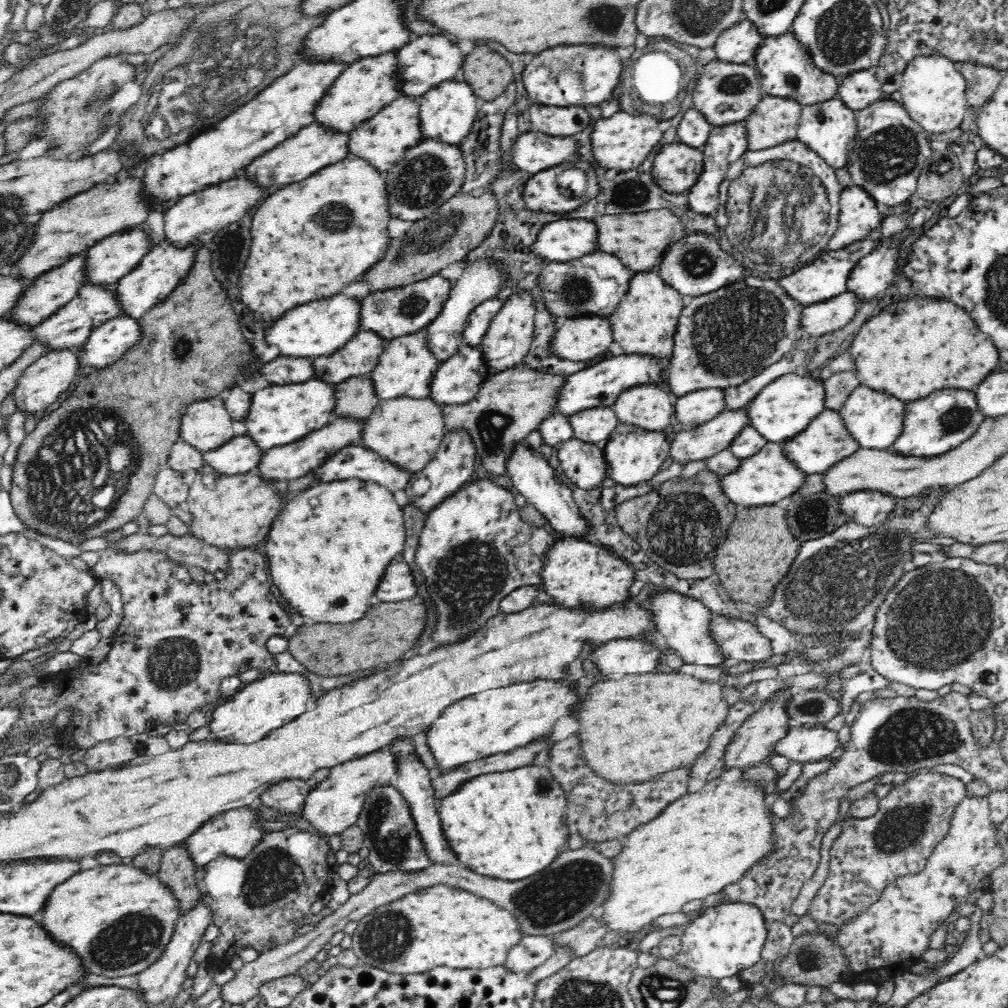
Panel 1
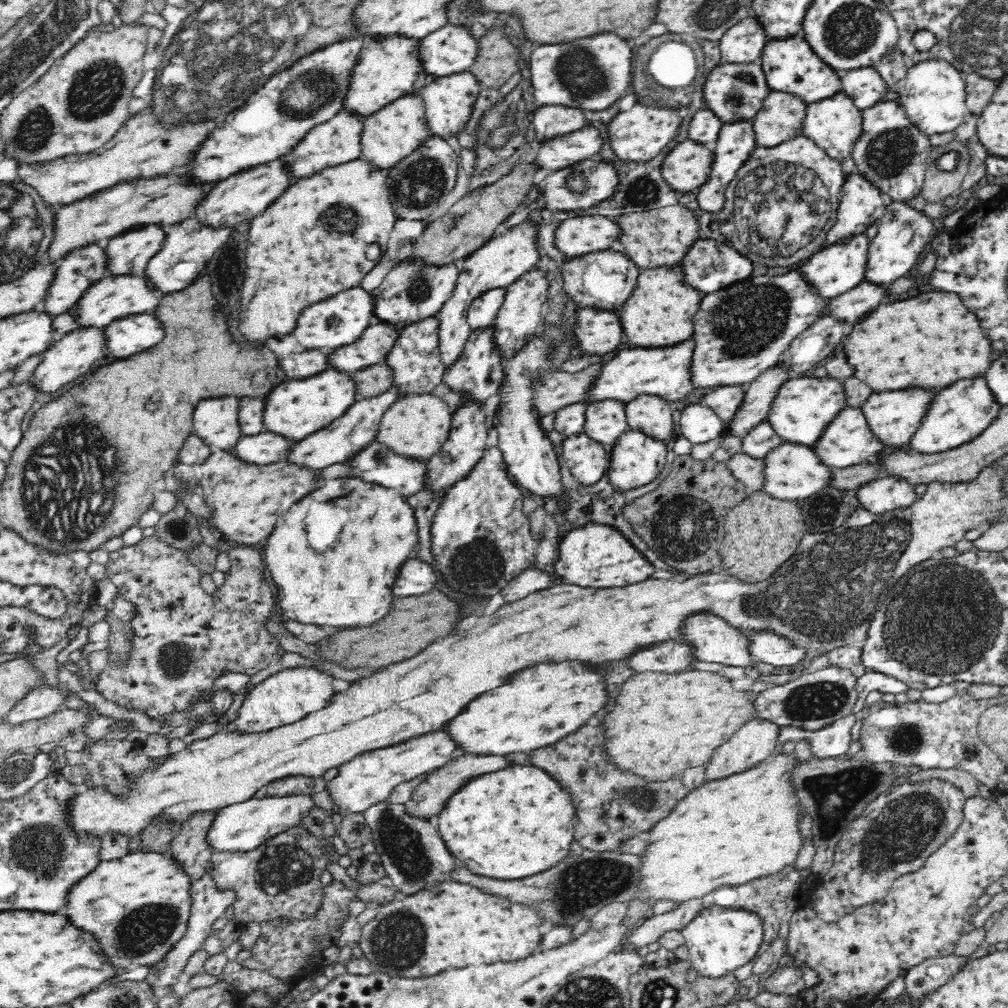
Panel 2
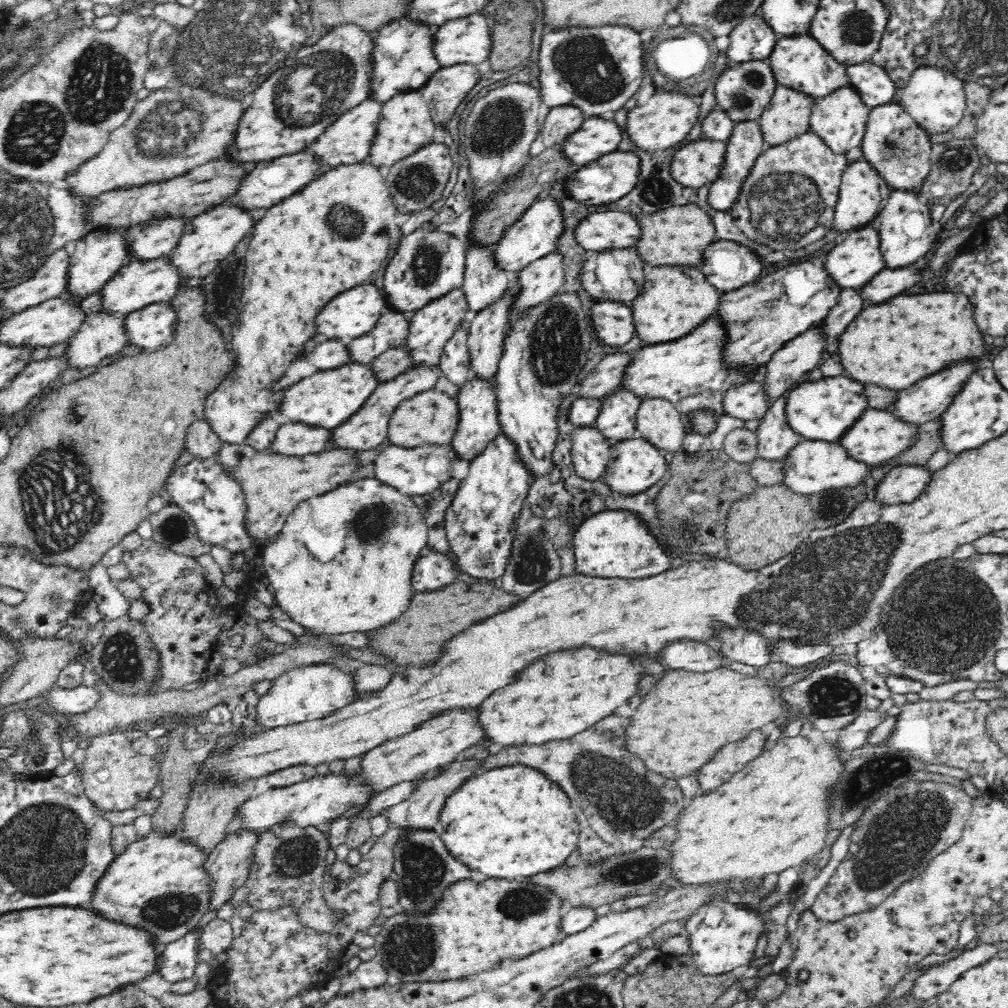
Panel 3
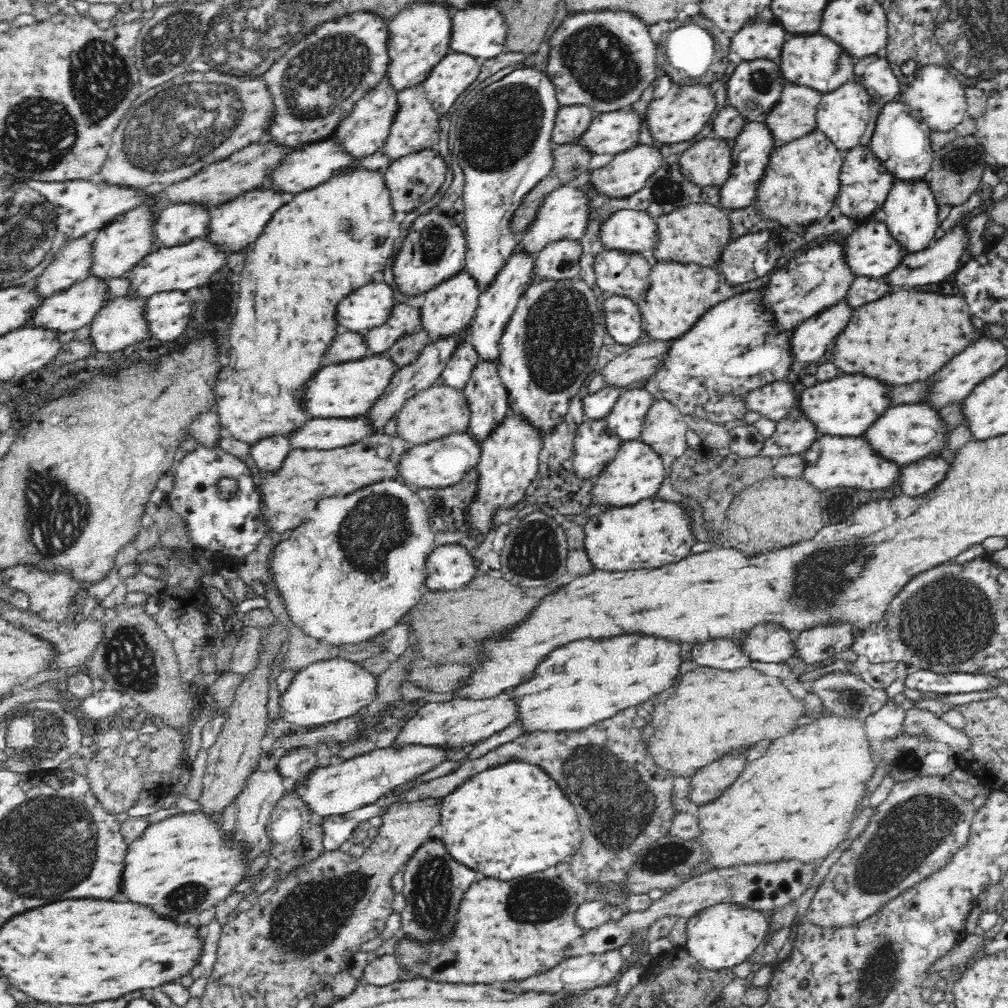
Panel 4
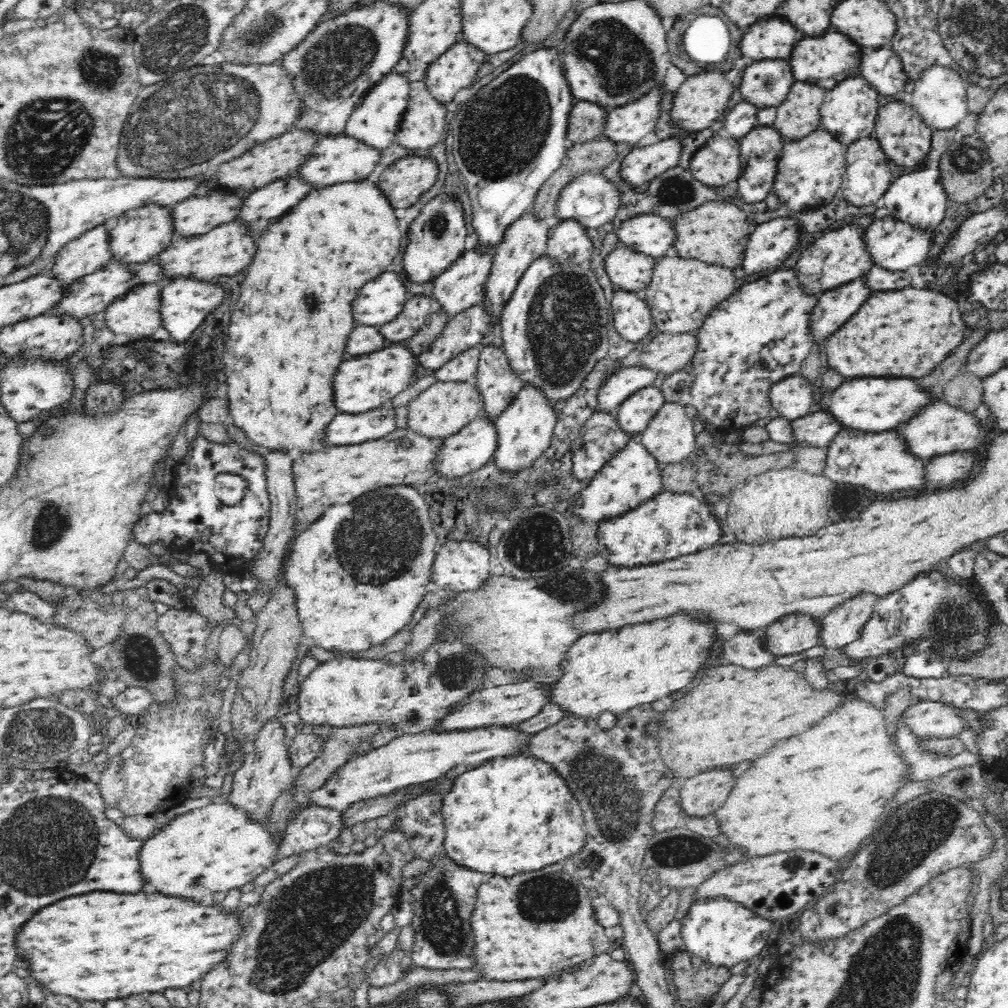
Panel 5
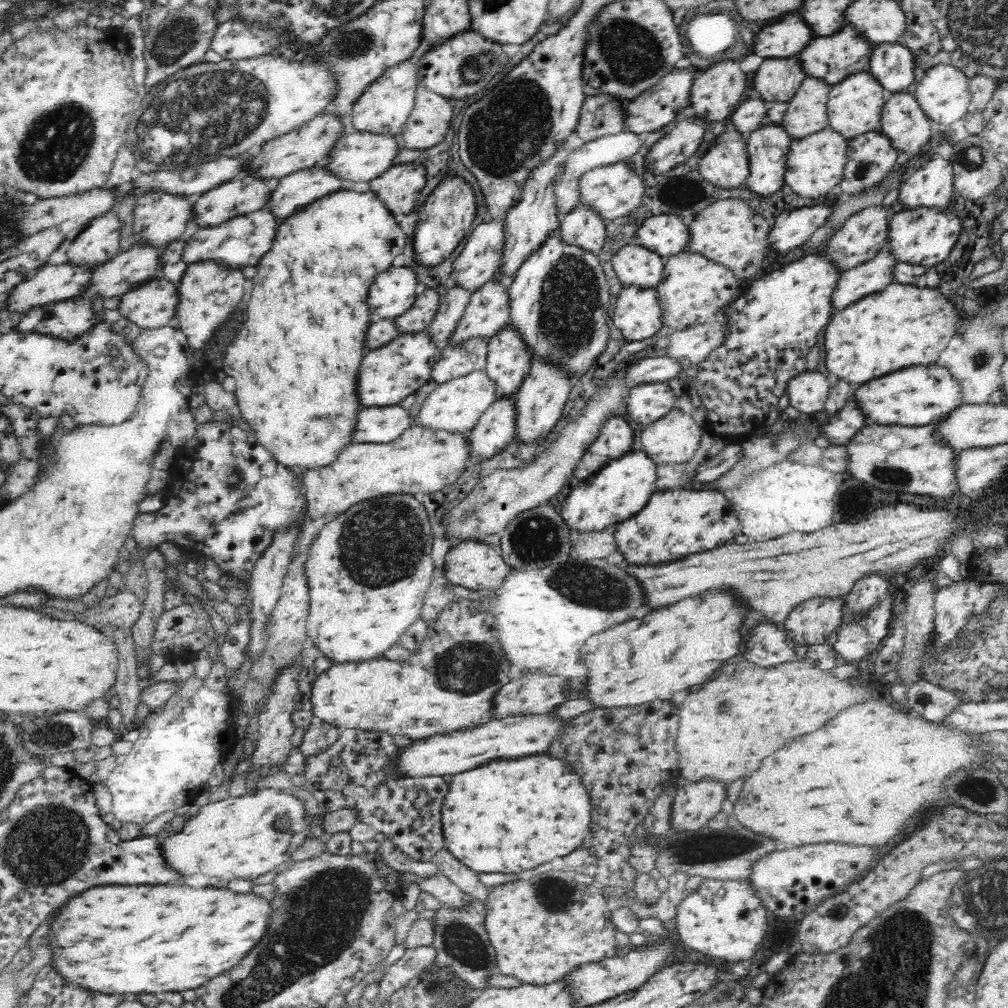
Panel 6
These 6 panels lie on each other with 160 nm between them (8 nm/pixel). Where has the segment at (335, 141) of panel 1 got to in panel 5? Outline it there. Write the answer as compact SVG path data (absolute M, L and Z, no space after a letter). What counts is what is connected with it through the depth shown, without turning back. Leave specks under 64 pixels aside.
M396 70L390 71L356 105L354 112L350 114L344 133L362 140L370 146L380 147L380 149L388 148L390 144L394 144L404 114L408 110L410 86L411 82L408 81L407 75Z

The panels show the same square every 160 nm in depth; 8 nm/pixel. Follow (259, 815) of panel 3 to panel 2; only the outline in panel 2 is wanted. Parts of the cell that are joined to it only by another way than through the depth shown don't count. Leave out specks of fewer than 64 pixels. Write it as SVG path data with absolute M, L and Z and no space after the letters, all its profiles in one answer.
M313 792L310 794L293 794L277 797L266 795L264 798L252 797L244 802L237 802L236 804L221 808L219 816L216 817L214 824L212 824L209 842L216 852L248 852L255 850L277 834L294 827L302 827L300 820L310 816L310 810L314 810L317 806L316 801L314 801L314 795Z

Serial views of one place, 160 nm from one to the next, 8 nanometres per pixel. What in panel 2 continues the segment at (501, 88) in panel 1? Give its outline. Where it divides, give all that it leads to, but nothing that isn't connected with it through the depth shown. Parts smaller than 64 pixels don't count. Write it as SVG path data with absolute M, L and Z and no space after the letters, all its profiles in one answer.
M502 26L490 28L478 42L479 53L469 70L479 78L482 86L502 86L521 68L518 60L522 54L506 36L506 30Z

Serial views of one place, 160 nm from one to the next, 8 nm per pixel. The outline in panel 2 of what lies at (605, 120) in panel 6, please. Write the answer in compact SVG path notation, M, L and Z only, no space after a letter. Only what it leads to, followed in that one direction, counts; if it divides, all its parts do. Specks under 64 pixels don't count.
M541 105L533 116L535 138L540 143L580 130L586 123L585 111L562 105Z

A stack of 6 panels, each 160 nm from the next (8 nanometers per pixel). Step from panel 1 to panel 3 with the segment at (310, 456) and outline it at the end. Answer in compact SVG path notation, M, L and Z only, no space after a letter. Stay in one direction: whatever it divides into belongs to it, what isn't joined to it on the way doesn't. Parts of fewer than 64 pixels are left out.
M418 364L408 371L395 376L392 380L380 383L372 396L368 398L368 402L354 414L348 418L343 425L335 428L334 441L332 449L350 448L360 450L368 450L368 448L376 448L382 444L388 437L388 426L390 417L398 408L400 401L412 398L419 392L435 388L436 380L443 375L439 364L429 366L429 364Z

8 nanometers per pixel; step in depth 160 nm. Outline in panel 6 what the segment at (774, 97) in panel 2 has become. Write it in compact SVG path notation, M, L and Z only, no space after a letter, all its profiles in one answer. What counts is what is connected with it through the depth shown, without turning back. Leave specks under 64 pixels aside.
M806 77L796 94L777 109L776 118L793 138L802 138L829 126L827 102L832 85Z

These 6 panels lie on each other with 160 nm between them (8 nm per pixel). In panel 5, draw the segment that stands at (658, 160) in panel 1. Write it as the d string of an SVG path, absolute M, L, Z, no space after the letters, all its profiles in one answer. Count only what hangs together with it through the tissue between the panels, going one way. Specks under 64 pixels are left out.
M722 132L710 138L692 158L690 172L709 187L723 187L742 174L739 139Z

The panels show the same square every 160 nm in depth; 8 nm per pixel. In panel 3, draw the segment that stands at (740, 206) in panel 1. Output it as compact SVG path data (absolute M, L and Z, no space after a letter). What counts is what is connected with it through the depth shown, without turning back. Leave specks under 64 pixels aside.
M812 131L775 147L767 146L756 158L736 206L728 210L734 215L736 226L749 237L748 246L763 252L764 256L768 254L772 266L780 266L778 250L786 252L798 248L796 252L801 252L806 244L826 236L834 226L835 204L847 164L844 155L836 154Z

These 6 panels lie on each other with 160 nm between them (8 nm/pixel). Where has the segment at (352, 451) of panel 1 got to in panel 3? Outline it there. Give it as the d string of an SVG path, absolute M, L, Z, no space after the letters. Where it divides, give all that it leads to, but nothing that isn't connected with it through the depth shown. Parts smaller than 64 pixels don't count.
M451 442L428 443L412 448L390 444L384 446L382 450L384 452L380 452L373 463L373 466L376 466L373 468L374 476L409 496L434 492L446 480L452 478L452 466L454 462L461 460L460 453Z

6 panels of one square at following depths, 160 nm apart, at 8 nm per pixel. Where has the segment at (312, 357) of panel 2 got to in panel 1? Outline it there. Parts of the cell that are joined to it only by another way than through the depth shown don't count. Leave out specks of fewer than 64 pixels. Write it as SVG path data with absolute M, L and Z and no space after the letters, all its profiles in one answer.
M280 356L264 364L262 374L272 384L298 384L314 379L314 360L300 356Z

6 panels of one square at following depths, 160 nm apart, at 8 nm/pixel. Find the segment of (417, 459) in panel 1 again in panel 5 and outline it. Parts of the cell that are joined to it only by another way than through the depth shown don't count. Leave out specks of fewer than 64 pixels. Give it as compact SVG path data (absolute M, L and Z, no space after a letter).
M472 380L464 382L437 381L419 395L411 393L404 401L408 405L408 427L430 438L445 439L460 432L484 410L483 394Z

